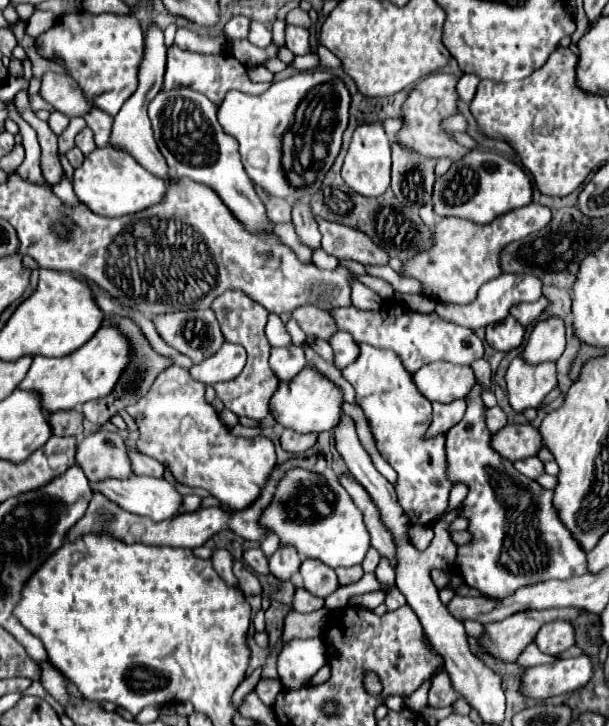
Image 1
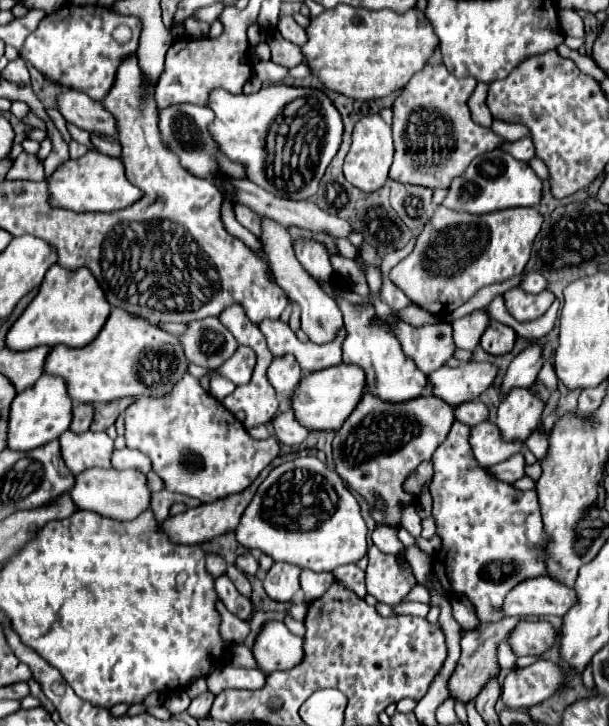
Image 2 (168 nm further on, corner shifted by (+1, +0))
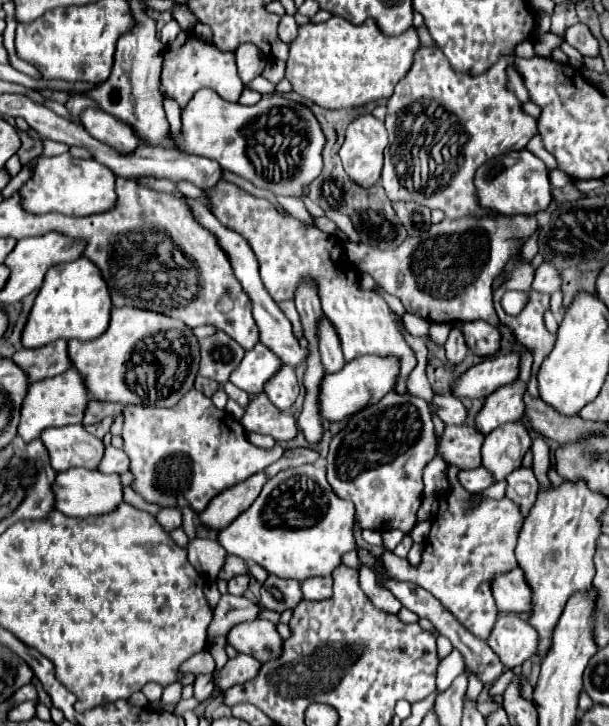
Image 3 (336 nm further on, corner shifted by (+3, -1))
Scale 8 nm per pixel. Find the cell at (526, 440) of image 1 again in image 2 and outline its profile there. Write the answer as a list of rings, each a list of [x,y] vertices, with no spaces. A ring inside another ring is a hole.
[[[481,422],[471,428],[471,448],[481,466],[495,466],[495,462],[503,462],[511,458],[511,454],[523,452],[525,446],[511,446],[511,442],[503,442],[499,438],[499,428],[491,422]]]

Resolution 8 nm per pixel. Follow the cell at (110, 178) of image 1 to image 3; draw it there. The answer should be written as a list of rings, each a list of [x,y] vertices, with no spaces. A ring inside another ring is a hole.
[[[69,153],[55,157],[39,155],[31,161],[31,177],[19,189],[19,197],[21,207],[33,215],[55,211],[63,215],[87,217],[109,211],[115,205],[115,175],[95,159],[73,159]]]

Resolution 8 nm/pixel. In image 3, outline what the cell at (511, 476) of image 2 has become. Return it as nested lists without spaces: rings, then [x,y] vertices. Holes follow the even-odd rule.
[[[485,467],[459,471],[457,479],[459,479],[461,487],[465,487],[469,493],[477,493],[477,491],[483,491],[489,485],[493,485],[493,477],[491,477],[491,473]]]

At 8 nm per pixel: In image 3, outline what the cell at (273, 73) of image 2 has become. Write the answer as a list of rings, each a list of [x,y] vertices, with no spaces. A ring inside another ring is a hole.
[[[255,77],[255,79],[249,83],[249,89],[259,91],[261,95],[269,95],[269,93],[273,93],[275,85],[273,85],[273,83],[269,83],[269,81],[267,81],[267,79],[263,79],[263,77]]]

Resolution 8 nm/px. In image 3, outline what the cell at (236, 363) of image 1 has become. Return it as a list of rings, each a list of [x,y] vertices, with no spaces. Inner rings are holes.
[[[257,343],[251,351],[245,353],[241,365],[233,371],[231,383],[249,395],[257,395],[263,391],[265,383],[281,369],[281,365],[281,359],[277,359],[269,347]]]

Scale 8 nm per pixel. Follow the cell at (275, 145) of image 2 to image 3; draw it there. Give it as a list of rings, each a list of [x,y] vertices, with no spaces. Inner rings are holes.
[[[201,89],[195,93],[195,97],[187,103],[187,107],[181,113],[181,141],[177,141],[173,135],[171,141],[179,151],[189,151],[191,155],[213,159],[223,169],[229,169],[241,175],[243,179],[251,181],[255,187],[269,189],[275,195],[303,195],[303,185],[309,185],[321,173],[323,167],[321,151],[325,145],[325,137],[315,115],[307,107],[277,95],[263,97],[257,105],[247,107],[241,103],[227,103],[211,89]]]

